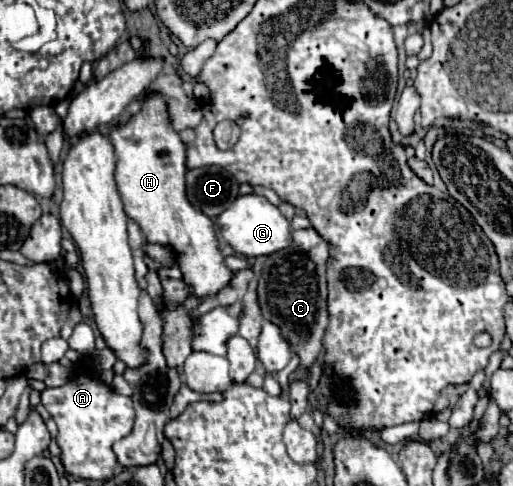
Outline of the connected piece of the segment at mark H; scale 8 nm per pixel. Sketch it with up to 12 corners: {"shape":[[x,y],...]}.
{"shape":[[162,96],[116,124],[116,184],[196,296],[234,274],[186,200],[186,146]]}

